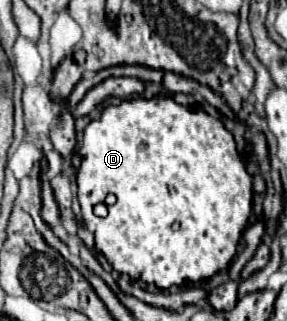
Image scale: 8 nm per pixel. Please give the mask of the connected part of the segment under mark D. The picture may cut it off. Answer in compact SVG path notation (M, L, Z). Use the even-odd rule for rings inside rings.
M171 96L169 98L135 98L135 100L123 100L117 106L107 106L99 120L91 120L83 130L83 142L81 142L81 166L77 170L77 186L79 186L79 204L83 214L83 224L89 232L95 236L95 248L107 258L107 262L117 270L119 274L127 274L133 280L141 280L145 284L153 284L161 290L169 286L183 286L185 280L191 280L193 284L217 274L219 270L227 268L231 258L237 252L239 238L243 230L247 228L249 216L251 216L251 176L245 170L245 162L241 160L233 134L219 122L217 118L211 118L203 110L189 110L187 106L177 104ZM113 192L117 196L117 202L109 206L107 218L99 218L93 214L93 206L103 202L105 196Z

